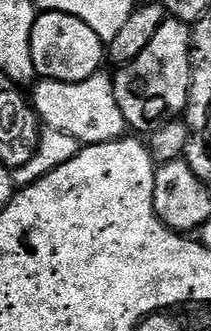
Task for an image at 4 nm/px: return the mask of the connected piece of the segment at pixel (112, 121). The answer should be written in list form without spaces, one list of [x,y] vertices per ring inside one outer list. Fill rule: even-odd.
[[[99,71],[83,81],[42,79],[34,87],[32,109],[45,128],[72,135],[83,146],[117,141],[127,132],[128,126],[120,111],[120,103],[116,103],[114,79],[109,72],[106,74],[106,71]]]

